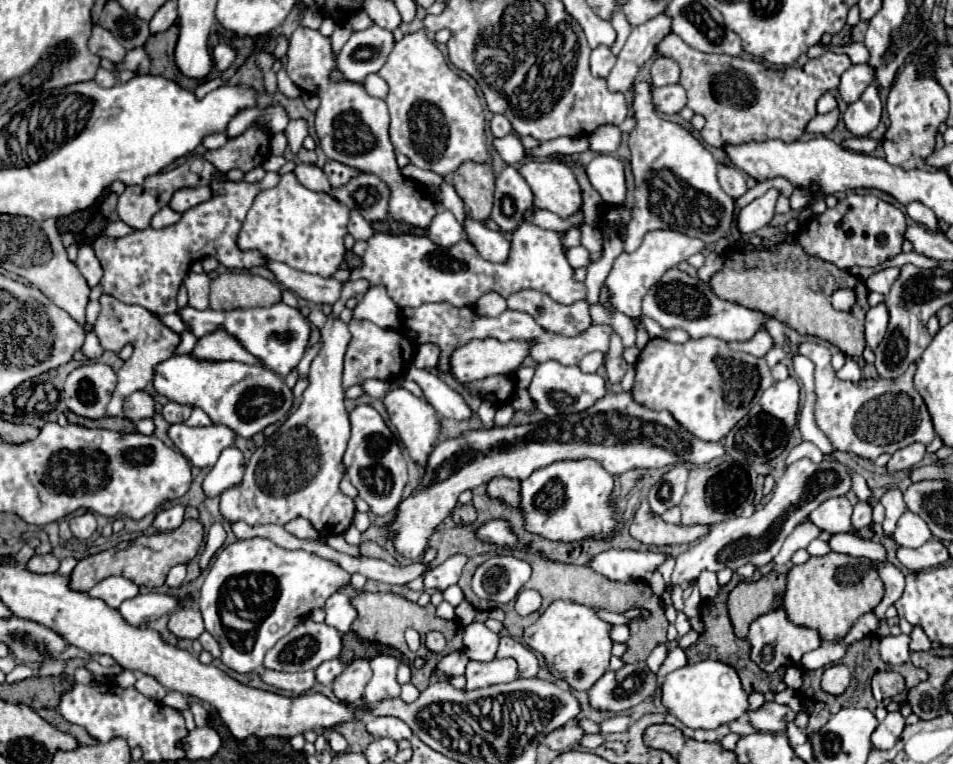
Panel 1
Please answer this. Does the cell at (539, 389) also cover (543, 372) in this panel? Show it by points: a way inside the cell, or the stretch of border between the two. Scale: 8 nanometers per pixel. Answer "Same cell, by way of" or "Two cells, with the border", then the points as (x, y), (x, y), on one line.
Same cell, by way of (542, 381)

